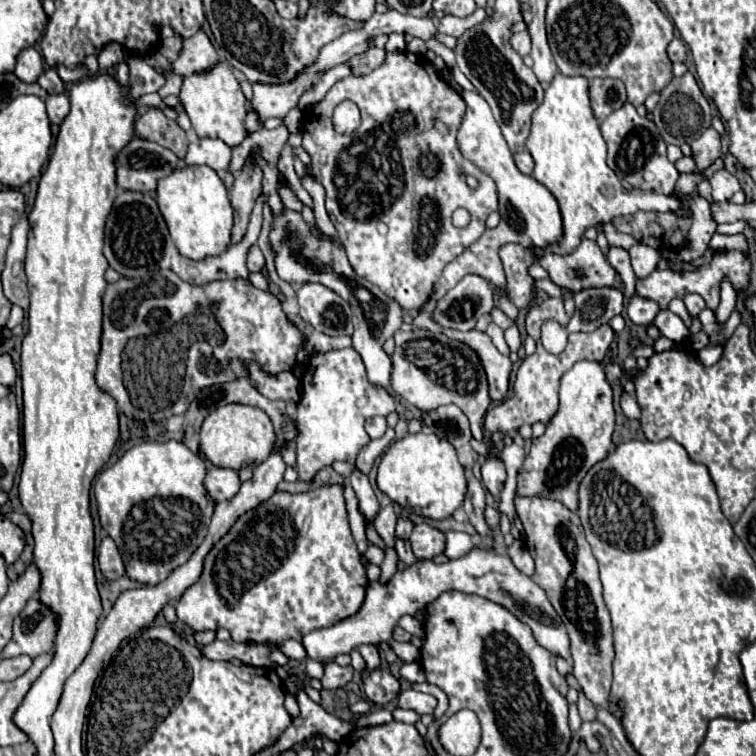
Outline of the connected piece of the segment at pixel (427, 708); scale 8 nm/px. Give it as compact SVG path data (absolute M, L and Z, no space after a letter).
M408 689L408 691L402 691L402 693L400 693L400 697L398 697L398 707L400 707L400 709L412 709L412 711L416 711L418 715L434 713L434 709L436 709L436 699L434 699L432 695L426 695L426 693Z

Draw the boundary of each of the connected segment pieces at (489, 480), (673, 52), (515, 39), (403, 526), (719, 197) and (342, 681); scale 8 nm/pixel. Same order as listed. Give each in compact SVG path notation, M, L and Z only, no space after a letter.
M488 455L486 463L482 465L482 481L494 497L500 495L506 481L506 467L498 455Z
M674 39L674 41L668 45L668 57L670 57L672 61L686 61L688 51L686 51L686 47L684 47L684 43L682 43L680 39Z
M514 33L510 43L512 43L514 51L520 53L522 57L526 57L530 53L530 35L528 33Z
M400 517L398 519L398 525L396 525L396 537L408 539L410 533L412 533L412 529L414 529L414 523L408 517Z
M726 169L714 173L710 177L710 185L712 185L712 198L717 202L729 200L736 191L740 191L738 179Z
M326 663L324 667L324 677L320 679L322 681L322 687L324 689L338 689L338 687L344 687L350 679L352 679L352 665L346 665L346 667L340 667L336 663Z

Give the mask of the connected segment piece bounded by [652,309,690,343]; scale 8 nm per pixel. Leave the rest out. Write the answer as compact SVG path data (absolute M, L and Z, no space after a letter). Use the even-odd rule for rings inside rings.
M660 309L660 313L656 315L656 319L652 321L652 325L656 325L660 329L660 333L668 339L672 339L674 343L680 343L688 337L688 327L682 323L682 319L678 315L674 315L670 309Z

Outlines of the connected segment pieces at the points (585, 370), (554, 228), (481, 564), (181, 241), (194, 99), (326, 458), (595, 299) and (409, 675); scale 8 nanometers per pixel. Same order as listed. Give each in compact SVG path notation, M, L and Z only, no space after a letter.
M580 361L560 379L560 405L552 415L542 437L534 437L530 445L530 453L524 459L524 465L518 469L518 497L542 497L556 499L564 503L570 511L578 511L578 487L580 479L596 465L600 459L606 459L612 451L612 433L614 433L614 405L612 405L612 389L604 379L602 363L596 361Z
M462 93L466 101L466 115L458 131L458 147L460 153L476 163L486 175L490 175L498 185L498 213L500 213L500 225L496 229L484 231L484 235L472 243L460 257L456 257L452 263L446 265L440 281L434 287L434 299L442 299L450 287L454 287L464 275L476 273L488 279L488 247L494 257L500 245L504 243L520 243L526 249L548 249L550 245L556 245L562 239L562 215L560 207L556 203L556 197L532 175L524 175L516 169L514 157L508 151L508 145L504 143L502 131L488 107L488 103L478 93Z
M474 547L468 555L442 563L442 565L420 559L404 567L404 571L396 571L396 575L388 583L380 583L380 581L370 583L366 589L364 605L360 607L356 615L342 619L340 623L332 627L308 633L302 639L302 645L312 659L318 659L324 663L326 659L334 659L340 653L350 653L362 643L372 643L372 645L388 643L392 639L392 629L396 627L402 615L416 615L428 603L432 603L440 593L452 591L452 589L462 591L462 593L474 593L474 595L480 595L494 603L504 605L520 621L532 627L534 639L544 649L554 651L554 655L560 655L564 659L570 659L570 643L568 643L566 627L562 619L556 615L556 611L552 609L544 589L538 587L528 575L520 573L510 561L510 557L498 555L496 551L482 549L482 547Z
M186 165L172 175L160 179L156 187L156 203L180 255L190 259L204 259L208 255L220 255L230 245L232 207L228 191L218 173L208 165Z
M218 61L214 67L206 71L198 71L188 77L182 77L182 89L178 99L184 111L188 113L198 137L216 137L230 147L236 147L246 137L244 117L246 117L248 99L244 97L232 69L224 61Z
M354 347L314 353L302 373L302 395L296 411L298 477L312 481L316 471L332 465L332 461L354 463L360 449L370 441L364 429L366 417L388 415L394 409L392 395L384 387L372 387L368 383L364 361L356 355Z
M584 289L574 295L576 311L570 317L568 331L596 331L596 327L608 323L614 315L620 315L624 309L624 295L618 289Z
M404 663L404 665L400 667L400 675L402 675L404 679L408 679L410 683L424 683L424 681L426 681L420 663Z

